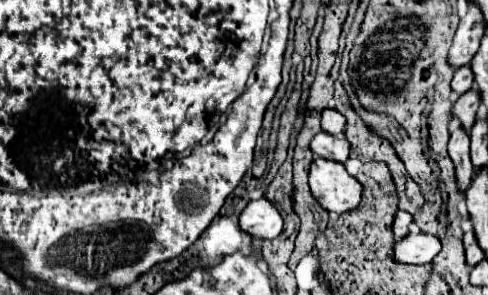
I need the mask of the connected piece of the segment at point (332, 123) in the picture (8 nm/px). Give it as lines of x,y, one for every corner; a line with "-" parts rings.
326,108
322,110
322,130
334,136
342,136
346,128
346,116
342,116
338,110
334,108

